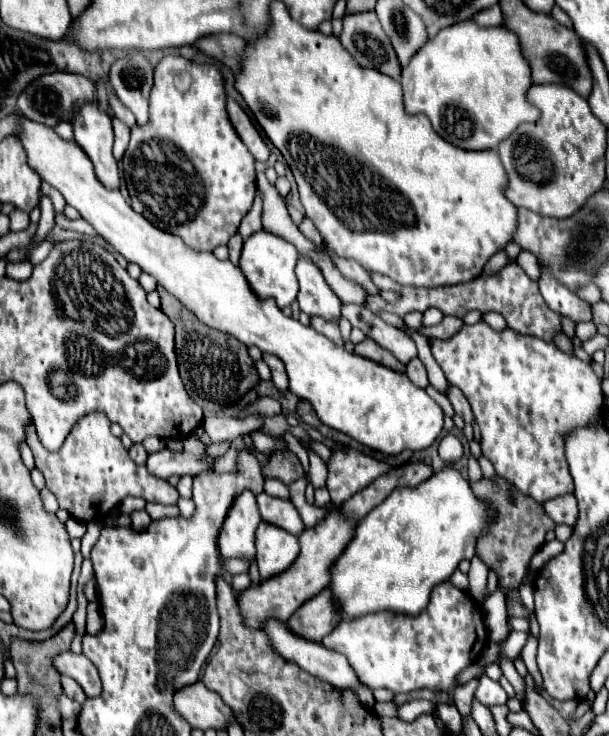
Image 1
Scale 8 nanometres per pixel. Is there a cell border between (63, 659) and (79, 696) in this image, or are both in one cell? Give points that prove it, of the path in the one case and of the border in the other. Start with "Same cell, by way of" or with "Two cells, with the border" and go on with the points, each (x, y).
Two cells, with the border (61, 675), (66, 675), (76, 680), (76, 682), (80, 684), (80, 686), (82, 687), (82, 690), (84, 691), (84, 694), (86, 694), (87, 698)

